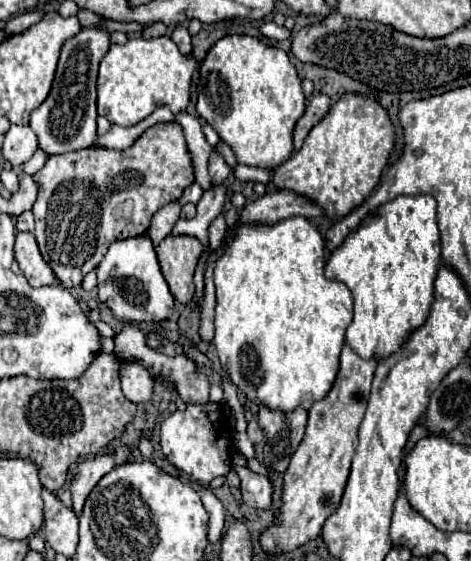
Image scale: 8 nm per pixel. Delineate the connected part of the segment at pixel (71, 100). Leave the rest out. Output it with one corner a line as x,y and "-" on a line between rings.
82,28
70,38
60,54
56,76
48,98
32,112
30,126
38,136
38,146
46,154
64,154
88,148
96,142
96,78
98,64
110,48
110,36
100,28

